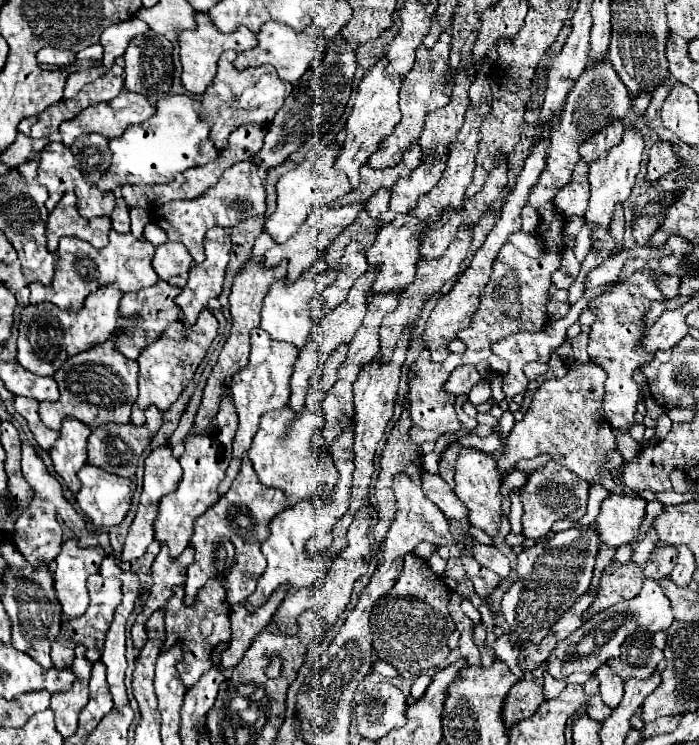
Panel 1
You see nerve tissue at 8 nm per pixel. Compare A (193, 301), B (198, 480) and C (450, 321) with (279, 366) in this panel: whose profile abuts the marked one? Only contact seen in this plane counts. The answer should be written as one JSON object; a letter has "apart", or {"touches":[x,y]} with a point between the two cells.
{"A":"apart","B":{"touches":[233,437]},"C":"apart"}

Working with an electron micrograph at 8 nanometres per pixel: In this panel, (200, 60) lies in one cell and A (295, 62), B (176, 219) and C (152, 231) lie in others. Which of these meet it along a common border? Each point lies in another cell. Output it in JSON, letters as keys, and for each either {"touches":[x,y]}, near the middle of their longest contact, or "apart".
{"A":{"touches":[250,48]},"B":"apart","C":"apart"}

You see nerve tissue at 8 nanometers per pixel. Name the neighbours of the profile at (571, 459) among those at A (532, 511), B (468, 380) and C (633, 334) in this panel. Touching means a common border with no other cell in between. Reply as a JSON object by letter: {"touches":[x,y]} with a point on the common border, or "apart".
{"A":{"touches":[571,470]},"B":"apart","C":{"touches":[604,393]}}

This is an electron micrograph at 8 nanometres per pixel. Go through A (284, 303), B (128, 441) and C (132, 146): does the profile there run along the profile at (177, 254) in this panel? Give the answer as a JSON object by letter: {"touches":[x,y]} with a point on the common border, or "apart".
{"A":"apart","B":"apart","C":"apart"}

